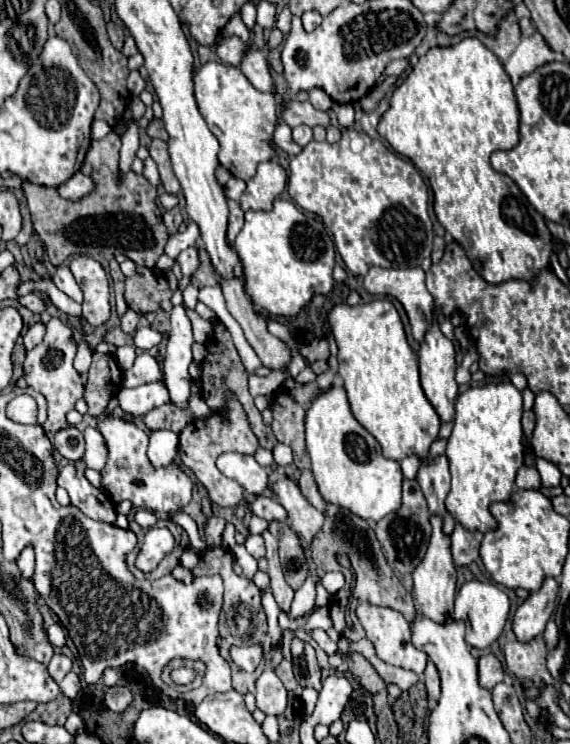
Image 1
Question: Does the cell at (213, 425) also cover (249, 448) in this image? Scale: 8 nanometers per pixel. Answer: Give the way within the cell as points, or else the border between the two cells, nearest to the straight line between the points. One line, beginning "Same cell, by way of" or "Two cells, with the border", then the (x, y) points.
Same cell, by way of (218, 440)

